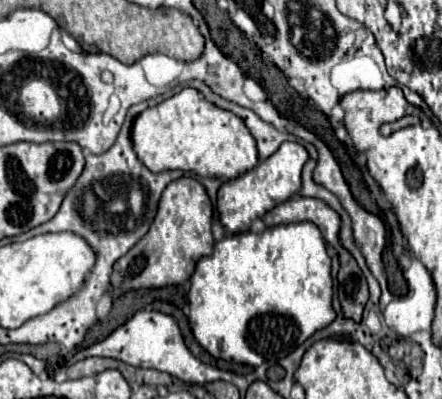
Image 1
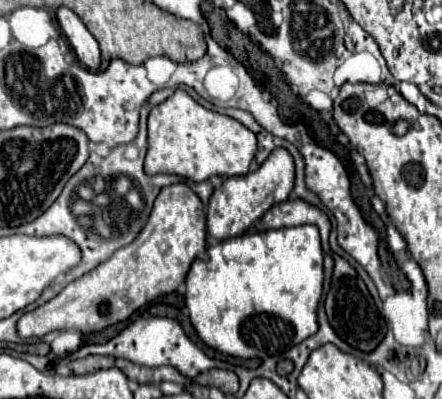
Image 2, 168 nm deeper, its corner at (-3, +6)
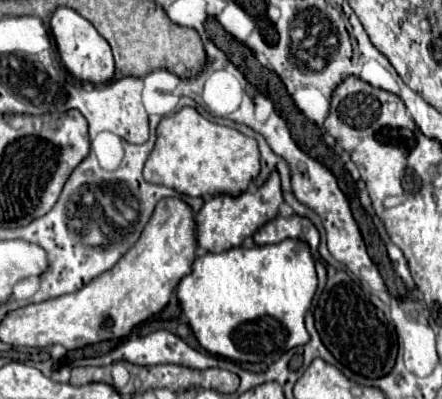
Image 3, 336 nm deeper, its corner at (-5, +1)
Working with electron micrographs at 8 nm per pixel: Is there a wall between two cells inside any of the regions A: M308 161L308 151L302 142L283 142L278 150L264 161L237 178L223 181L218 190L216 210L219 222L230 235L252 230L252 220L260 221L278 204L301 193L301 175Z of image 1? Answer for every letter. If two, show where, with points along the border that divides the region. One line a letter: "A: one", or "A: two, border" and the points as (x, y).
A: one

